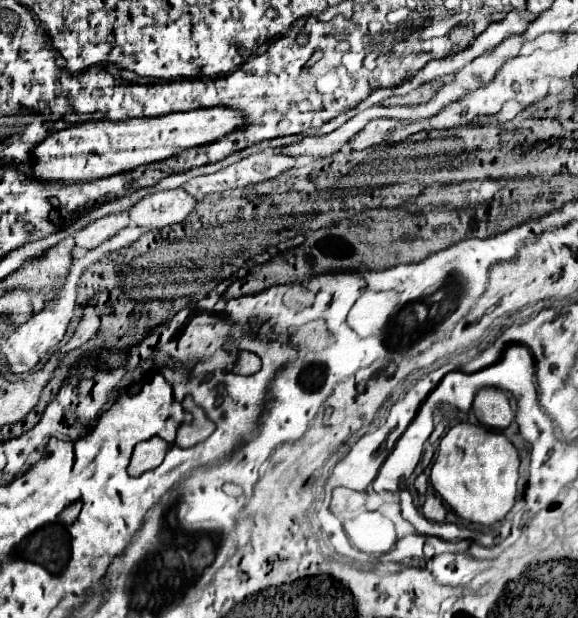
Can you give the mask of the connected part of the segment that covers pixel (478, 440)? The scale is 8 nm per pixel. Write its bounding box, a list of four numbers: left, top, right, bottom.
[430,422,520,526]

